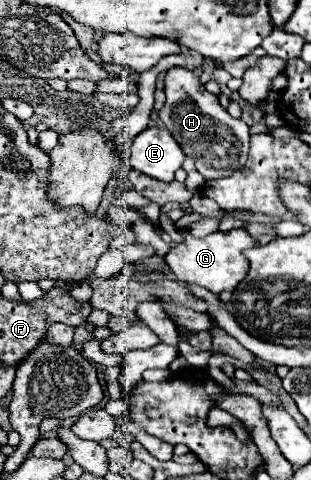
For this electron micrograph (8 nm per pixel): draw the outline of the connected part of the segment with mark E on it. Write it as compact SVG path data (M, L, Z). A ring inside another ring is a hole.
M148 126L134 138L128 166L160 182L172 182L174 172L182 166L184 152L162 126Z

